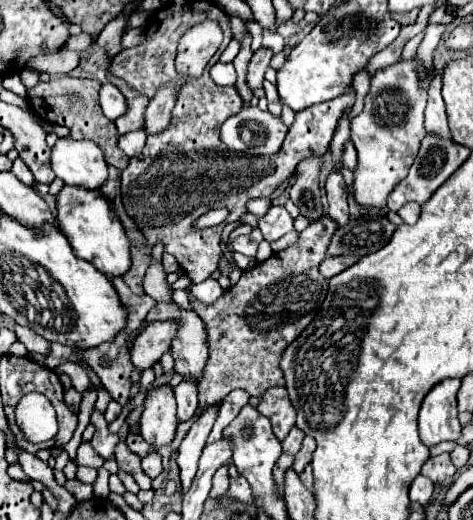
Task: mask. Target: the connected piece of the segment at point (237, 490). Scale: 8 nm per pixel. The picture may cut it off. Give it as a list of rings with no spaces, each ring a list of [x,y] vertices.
[[[239,477],[239,479],[231,479],[229,483],[229,497],[231,499],[237,499],[237,501],[253,501],[253,493],[251,493],[251,487],[247,483],[247,479]]]

